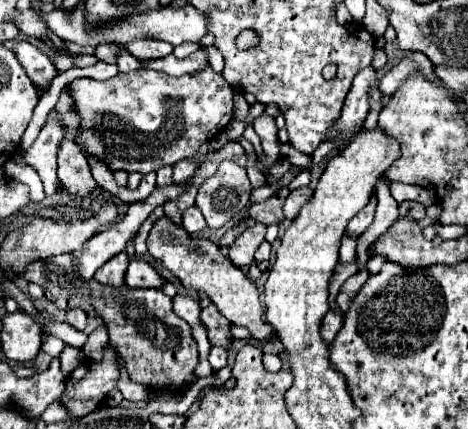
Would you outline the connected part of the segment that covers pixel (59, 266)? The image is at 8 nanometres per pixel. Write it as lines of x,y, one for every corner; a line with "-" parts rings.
69,254
35,260
27,264
27,270
21,276
27,282
39,284
45,298
57,308
81,308
91,316
101,316
133,382
169,394
183,394
197,384
199,376
195,376
193,370
199,362
199,352
197,342
191,336
191,326
173,312
173,298
161,290
133,290
127,286
113,288
95,280
83,282
77,278

